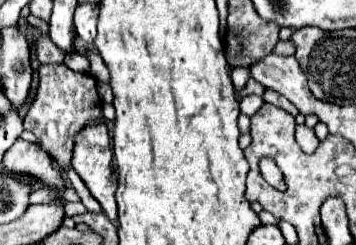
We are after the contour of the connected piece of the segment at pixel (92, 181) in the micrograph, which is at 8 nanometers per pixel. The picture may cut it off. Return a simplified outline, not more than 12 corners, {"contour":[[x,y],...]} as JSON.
{"contour":[[106,124],[76,134],[72,168],[116,224],[118,176]]}

